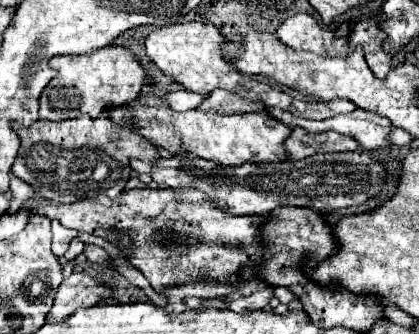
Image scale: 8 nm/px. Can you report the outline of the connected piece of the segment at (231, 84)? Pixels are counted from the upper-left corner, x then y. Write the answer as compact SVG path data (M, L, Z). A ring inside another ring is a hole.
M204 22L174 24L174 26L164 26L164 28L158 28L158 30L150 32L150 36L146 38L146 56L166 76L174 78L186 90L198 92L198 94L212 92L216 88L226 88L226 90L236 92L236 94L242 94L244 98L250 98L250 100L256 100L258 98L266 106L280 106L280 108L284 108L284 110L288 110L288 112L292 112L296 116L320 118L320 120L330 118L330 116L336 116L336 114L346 114L346 112L352 112L356 108L350 100L332 100L332 102L312 102L312 104L306 104L302 98L288 98L286 92L280 92L276 86L272 86L266 80L254 80L254 76L248 76L248 74L238 72L232 66L232 62L226 60L220 54L220 32L212 24L204 24ZM318 104L320 104L320 116L314 116L314 112L318 110Z

